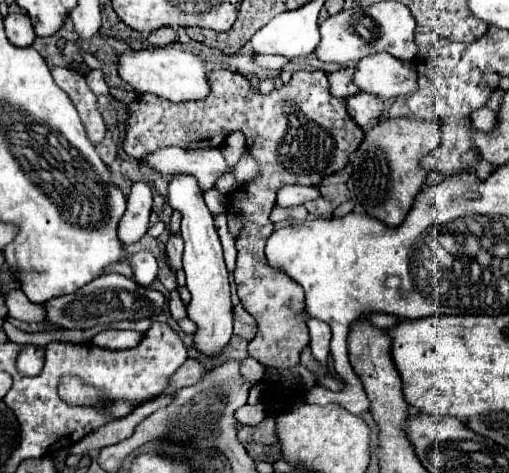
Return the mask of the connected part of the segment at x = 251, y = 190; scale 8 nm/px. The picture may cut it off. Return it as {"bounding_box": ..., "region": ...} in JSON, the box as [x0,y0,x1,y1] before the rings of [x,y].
{"bounding_box":[123,69,363,369],"region":[[[215,69],[209,73],[209,97],[199,101],[181,101],[171,103],[157,95],[139,95],[127,109],[129,119],[125,125],[125,141],[123,149],[131,157],[143,157],[164,147],[185,147],[185,149],[199,149],[199,147],[221,147],[229,133],[241,131],[245,135],[245,147],[257,161],[261,161],[261,177],[251,181],[243,187],[243,191],[229,193],[227,209],[243,217],[243,229],[237,237],[237,267],[235,267],[235,285],[241,305],[247,313],[251,313],[257,321],[257,335],[249,341],[249,357],[255,357],[265,367],[275,369],[289,369],[299,363],[299,355],[305,345],[309,345],[309,333],[305,325],[305,301],[303,289],[293,279],[285,277],[285,273],[277,273],[269,261],[265,261],[265,243],[273,233],[273,223],[269,213],[276,205],[277,191],[283,185],[303,181],[303,185],[319,185],[325,177],[337,173],[349,163],[351,153],[359,147],[363,139],[361,127],[349,117],[345,109],[345,99],[337,99],[329,93],[329,81],[323,71],[297,71],[293,73],[291,81],[285,83],[281,89],[273,89],[271,93],[261,93],[249,85],[249,79],[231,73],[227,69]]]}

